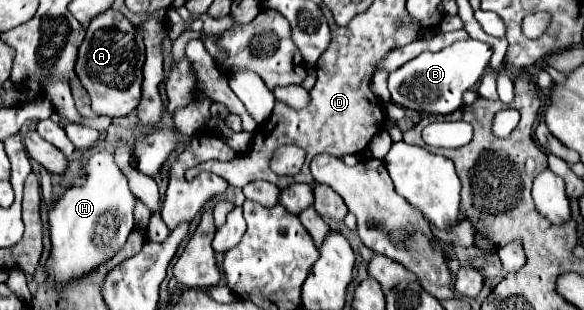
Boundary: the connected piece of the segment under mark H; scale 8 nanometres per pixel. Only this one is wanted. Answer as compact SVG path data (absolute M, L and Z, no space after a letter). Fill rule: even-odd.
M99 151L93 153L85 165L83 171L87 175L83 185L75 185L67 189L65 193L55 200L55 205L49 211L49 233L51 233L51 257L47 261L47 275L53 285L67 283L71 279L77 279L79 275L85 275L93 271L97 265L103 261L111 259L127 241L127 235L133 231L135 221L133 221L133 209L137 203L137 197L129 189L127 175L117 167L113 153L109 151Z

